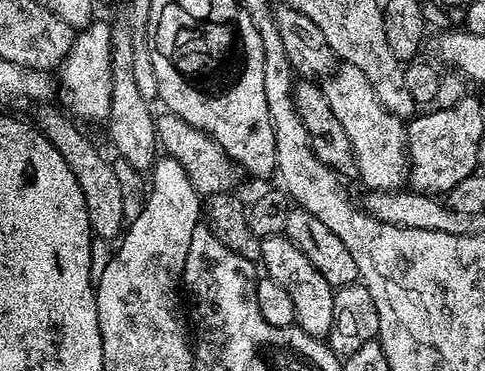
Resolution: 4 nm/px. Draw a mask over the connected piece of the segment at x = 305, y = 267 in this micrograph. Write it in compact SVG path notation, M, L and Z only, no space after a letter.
M277 233L271 237L261 238L260 265L265 276L280 283L284 291L288 291L292 303L296 303L294 320L298 328L303 329L309 337L329 338L332 331L332 303L336 289L328 283L328 279L324 279L324 275L320 275L320 271L316 271L316 267L312 267L308 255L304 255L304 251L300 251L300 247L292 243L292 239Z

